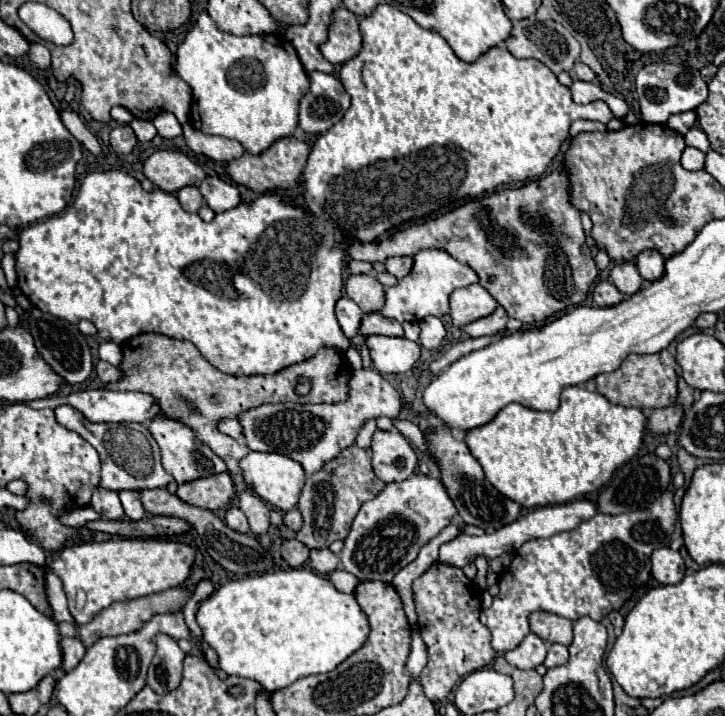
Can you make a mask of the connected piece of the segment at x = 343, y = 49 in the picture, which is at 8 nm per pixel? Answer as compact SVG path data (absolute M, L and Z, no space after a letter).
M336 7L336 13L332 13L332 25L328 29L328 39L320 43L322 55L334 65L342 65L360 51L360 45L362 37L358 17L346 7Z

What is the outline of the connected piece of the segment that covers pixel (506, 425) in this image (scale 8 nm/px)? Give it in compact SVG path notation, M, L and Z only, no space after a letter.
M574 385L562 391L558 411L544 413L522 407L520 403L510 403L486 425L466 431L464 441L476 461L482 465L486 479L508 499L520 503L526 509L532 509L542 505L568 503L584 493L598 491L622 463L638 453L644 427L646 417L640 409L612 405L604 395L586 391L582 385Z

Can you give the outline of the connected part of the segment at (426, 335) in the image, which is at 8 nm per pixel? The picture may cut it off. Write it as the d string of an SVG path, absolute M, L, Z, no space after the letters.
M424 317L420 321L420 345L428 351L434 351L442 345L442 339L446 337L446 329L438 317Z

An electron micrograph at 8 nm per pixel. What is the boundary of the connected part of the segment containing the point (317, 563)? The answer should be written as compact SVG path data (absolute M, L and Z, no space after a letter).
M312 549L310 551L310 565L320 575L328 575L338 567L338 555L334 555L330 549Z

